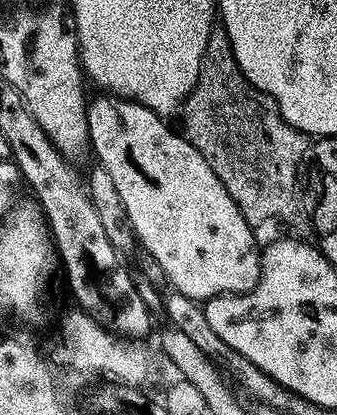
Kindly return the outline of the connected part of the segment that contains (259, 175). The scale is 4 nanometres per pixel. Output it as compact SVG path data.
M214 24L208 35L208 47L200 63L200 71L195 87L180 106L182 113L181 132L187 141L204 155L208 167L216 171L216 179L224 183L228 195L238 204L240 212L246 216L251 226L258 227L261 221L283 221L294 225L298 221L298 201L294 198L294 180L300 177L302 156L308 144L307 134L292 126L283 119L276 103L267 93L262 93L240 71L232 43L221 24Z

